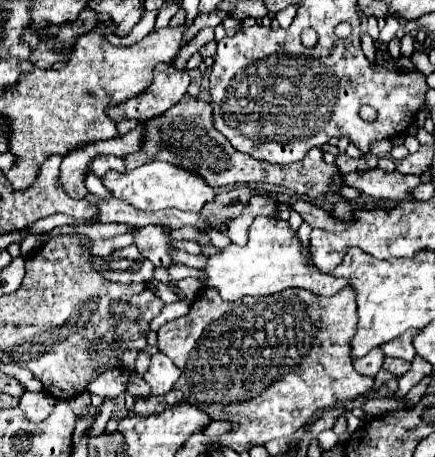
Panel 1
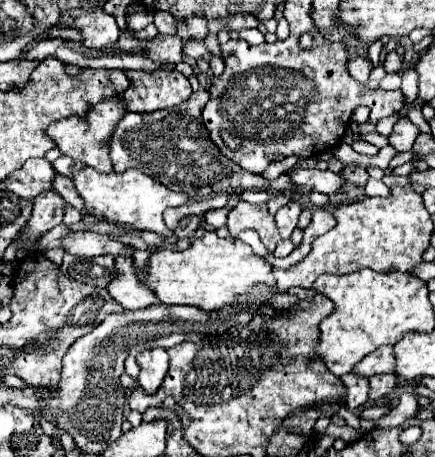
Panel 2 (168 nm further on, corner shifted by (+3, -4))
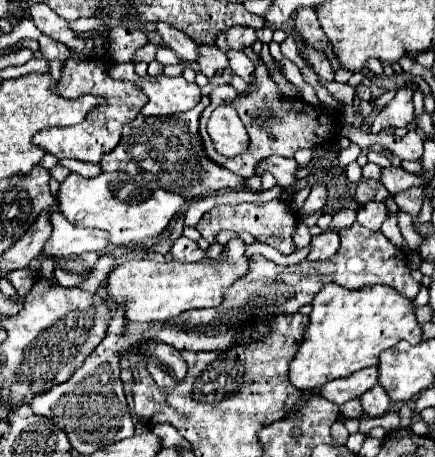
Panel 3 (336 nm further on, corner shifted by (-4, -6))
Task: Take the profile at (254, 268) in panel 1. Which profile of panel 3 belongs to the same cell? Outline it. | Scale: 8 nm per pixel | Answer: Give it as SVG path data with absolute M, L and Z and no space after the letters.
M235 238L227 246L227 254L221 254L219 262L203 260L197 264L187 262L153 262L153 260L127 260L111 270L105 288L109 300L125 308L129 322L167 322L185 310L213 308L223 300L223 292L229 284L247 274L249 260L245 258L245 244Z

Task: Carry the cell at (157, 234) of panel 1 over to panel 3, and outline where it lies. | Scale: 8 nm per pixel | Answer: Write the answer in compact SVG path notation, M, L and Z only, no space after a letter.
M59 212L51 214L51 224L53 224L53 232L45 242L45 248L43 248L45 256L65 258L65 256L83 254L83 252L103 252L107 246L105 232L75 226L69 220L63 220Z

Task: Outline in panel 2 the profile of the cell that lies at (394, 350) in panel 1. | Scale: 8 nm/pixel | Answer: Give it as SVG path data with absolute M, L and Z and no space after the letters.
M380 346L368 358L356 364L352 372L362 376L374 376L380 372L394 372L396 370L396 358L394 358L394 346Z

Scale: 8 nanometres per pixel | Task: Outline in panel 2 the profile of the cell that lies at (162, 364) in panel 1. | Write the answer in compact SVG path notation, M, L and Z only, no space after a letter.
M164 348L146 350L136 360L138 360L138 366L140 366L138 384L146 390L146 394L154 394L162 386L162 380L168 374L168 354L166 354L166 350Z

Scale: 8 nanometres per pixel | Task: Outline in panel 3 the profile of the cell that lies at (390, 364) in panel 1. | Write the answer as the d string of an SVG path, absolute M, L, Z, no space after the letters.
M379 384L361 396L361 406L365 416L383 416L389 410L389 404L391 400L387 400L387 392L383 392Z

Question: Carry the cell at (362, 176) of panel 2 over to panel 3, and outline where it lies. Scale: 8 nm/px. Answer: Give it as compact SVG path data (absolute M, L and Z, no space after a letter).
M361 180L359 186L357 186L357 190L355 190L355 198L357 198L361 204L371 202L371 200L375 200L375 202L385 202L387 196L389 196L389 192L387 192L377 180Z

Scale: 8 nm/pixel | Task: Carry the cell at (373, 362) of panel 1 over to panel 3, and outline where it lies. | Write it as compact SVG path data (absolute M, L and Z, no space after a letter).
M353 400L353 402L347 402L343 406L339 406L339 416L349 420L349 418L361 418L361 412L359 412L359 400Z

